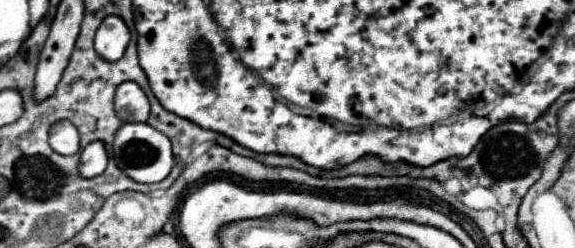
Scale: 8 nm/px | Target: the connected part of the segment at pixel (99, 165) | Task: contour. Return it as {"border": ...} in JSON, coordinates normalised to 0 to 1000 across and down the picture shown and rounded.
{"border":[[[176,565],[158,573],[144,613],[141,613],[141,653],[137,653],[137,702],[144,718],[172,710],[186,669],[186,605]]]}

